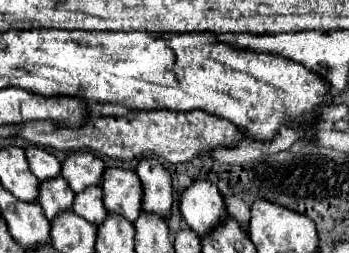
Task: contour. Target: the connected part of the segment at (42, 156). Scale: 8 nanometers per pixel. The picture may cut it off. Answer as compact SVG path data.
M31 146L25 150L27 154L27 160L29 160L29 166L31 166L31 172L41 180L51 180L51 178L57 178L57 174L61 174L61 164L57 160L57 156L49 154L45 148L39 148L39 146Z

